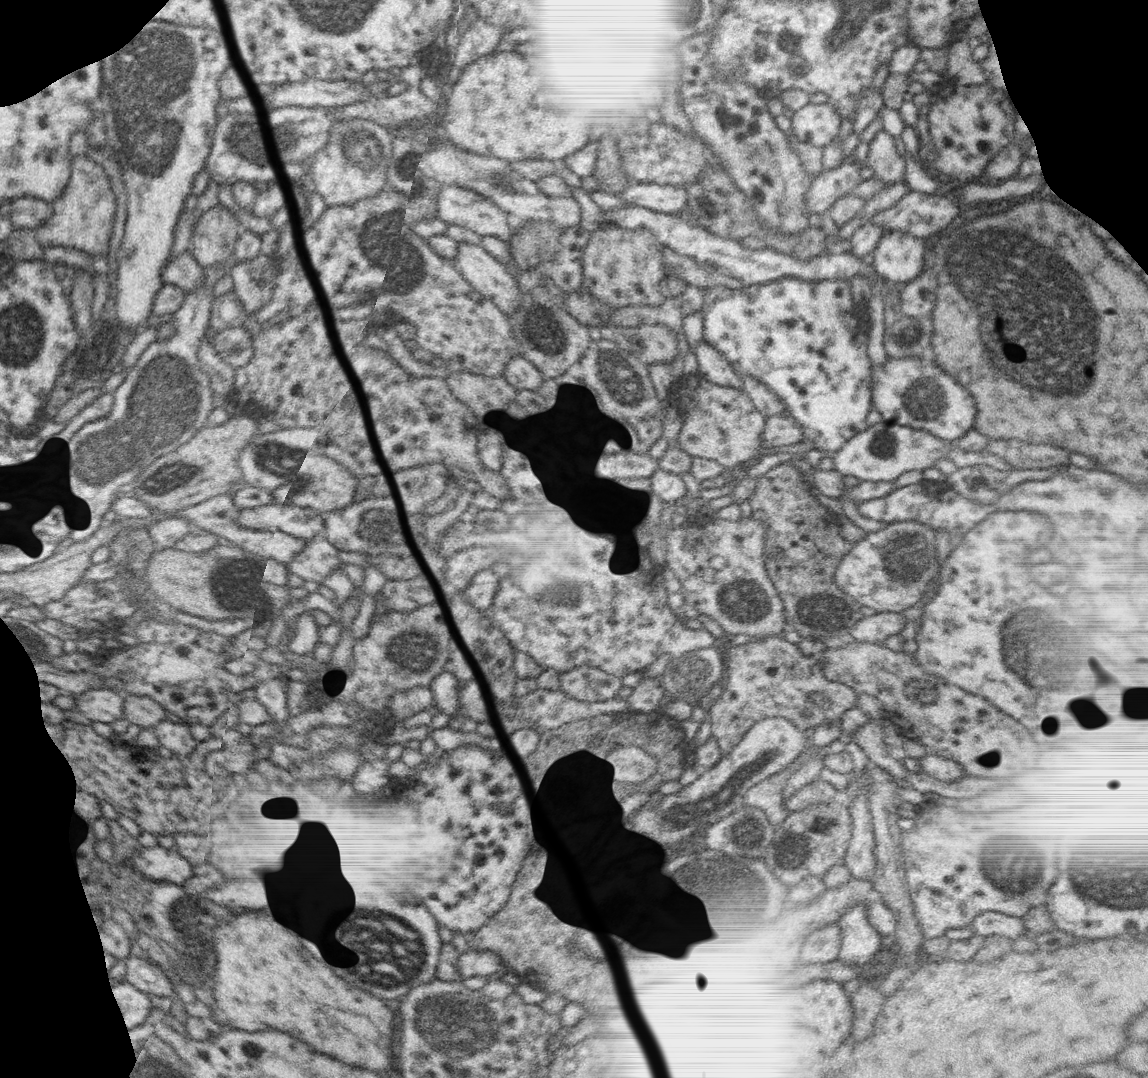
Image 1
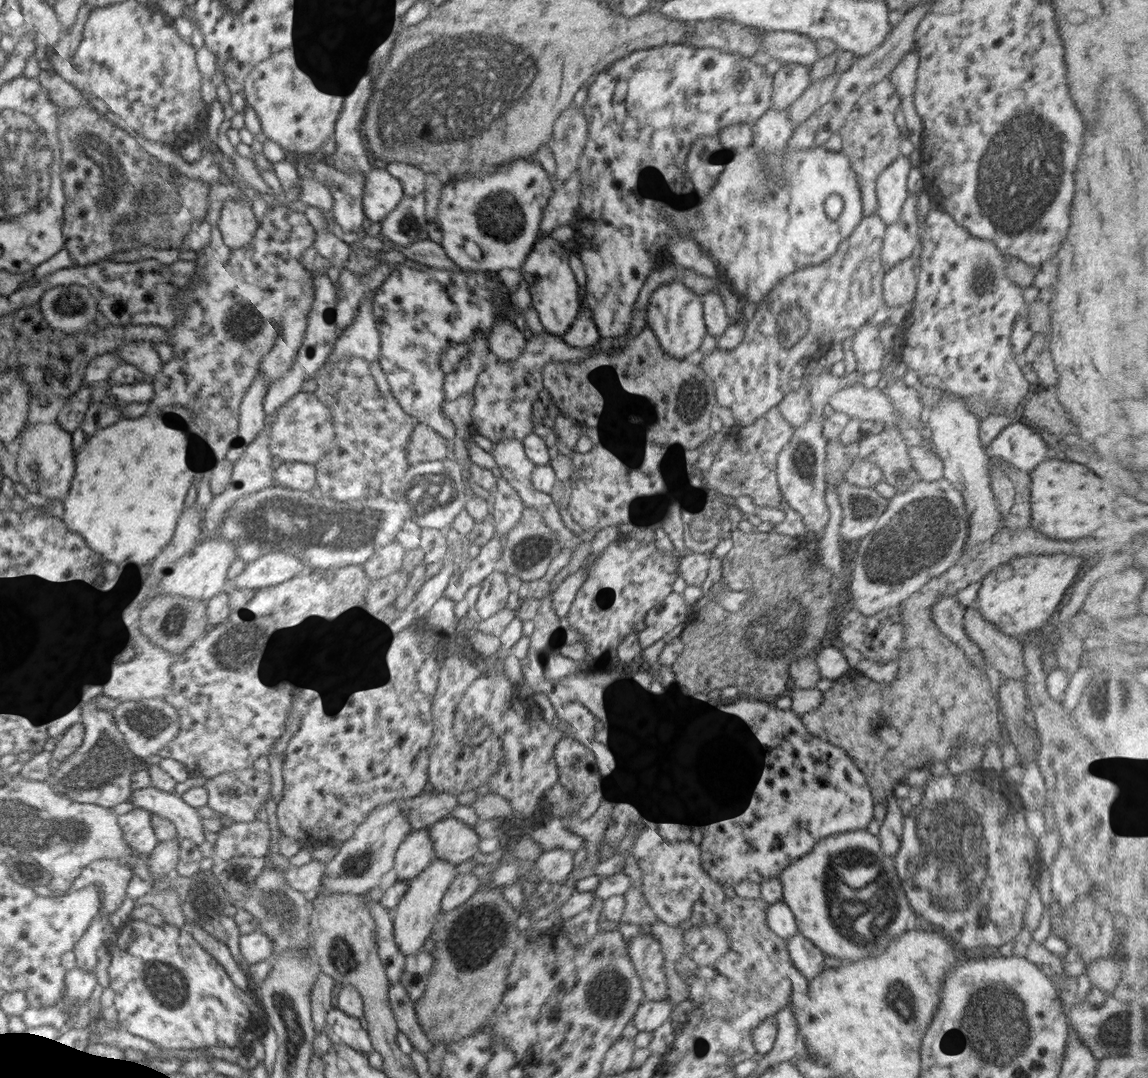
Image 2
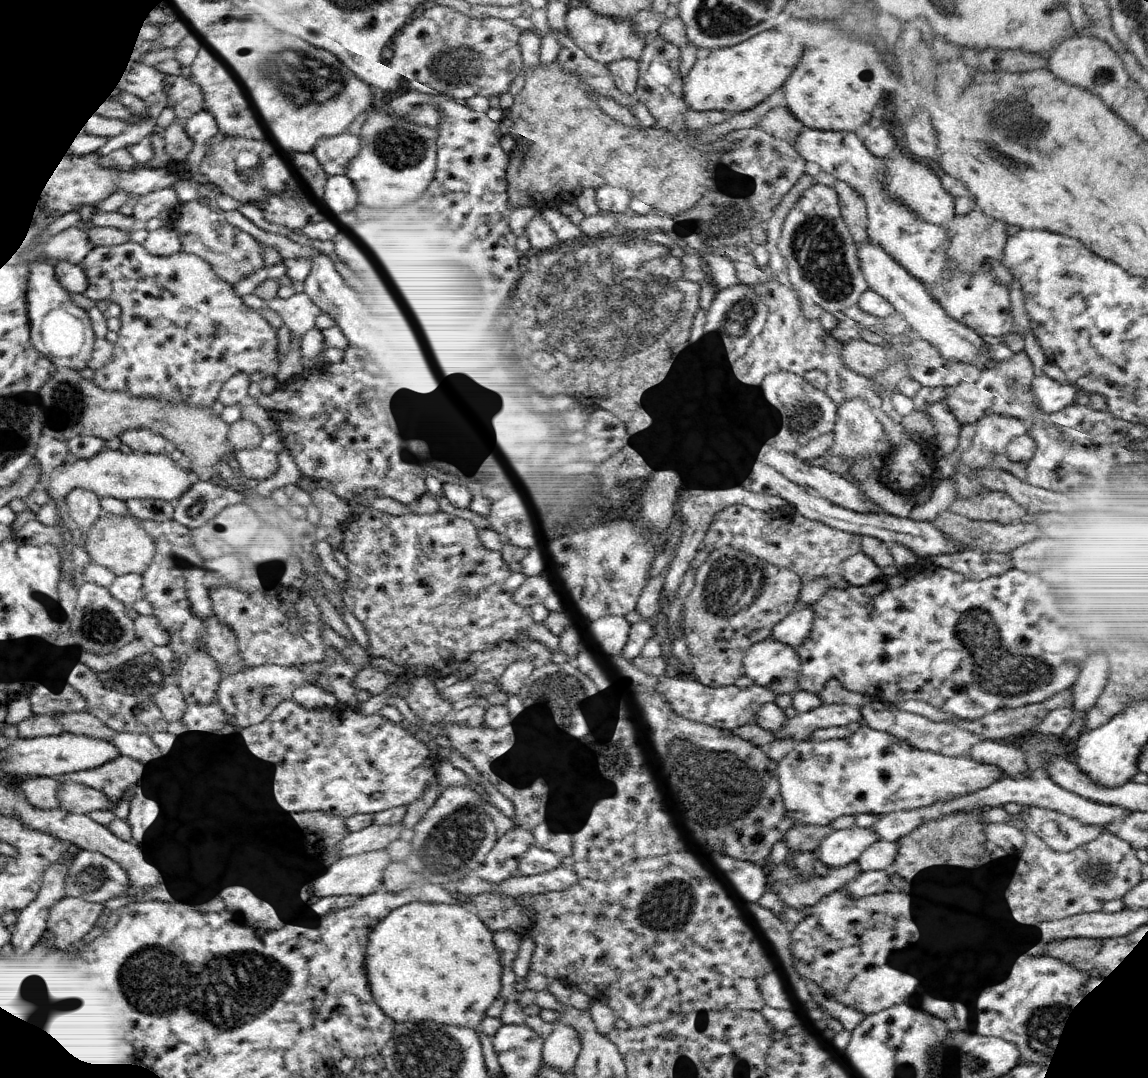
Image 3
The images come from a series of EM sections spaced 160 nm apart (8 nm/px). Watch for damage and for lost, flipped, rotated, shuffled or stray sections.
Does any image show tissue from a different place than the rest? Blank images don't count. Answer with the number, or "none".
none

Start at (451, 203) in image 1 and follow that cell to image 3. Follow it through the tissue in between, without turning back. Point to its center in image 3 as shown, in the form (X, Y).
(359, 876)

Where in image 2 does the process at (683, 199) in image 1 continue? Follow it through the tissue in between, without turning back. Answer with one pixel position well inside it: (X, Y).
(251, 413)

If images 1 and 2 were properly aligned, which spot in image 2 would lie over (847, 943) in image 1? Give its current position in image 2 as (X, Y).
(1001, 448)

